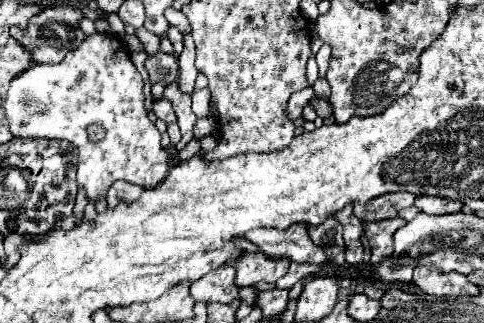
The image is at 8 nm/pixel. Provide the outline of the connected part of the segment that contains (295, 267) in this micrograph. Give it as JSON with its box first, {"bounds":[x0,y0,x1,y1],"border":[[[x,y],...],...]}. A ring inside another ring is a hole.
{"bounds":[277,262,321,290],"border":[[[291,262],[287,274],[277,280],[277,284],[281,284],[281,286],[277,286],[277,288],[287,288],[287,290],[289,290],[289,288],[293,288],[301,278],[311,276],[311,274],[317,274],[319,270],[321,270],[321,268],[319,268],[319,266],[313,266],[313,264],[295,264],[295,262]]]}

